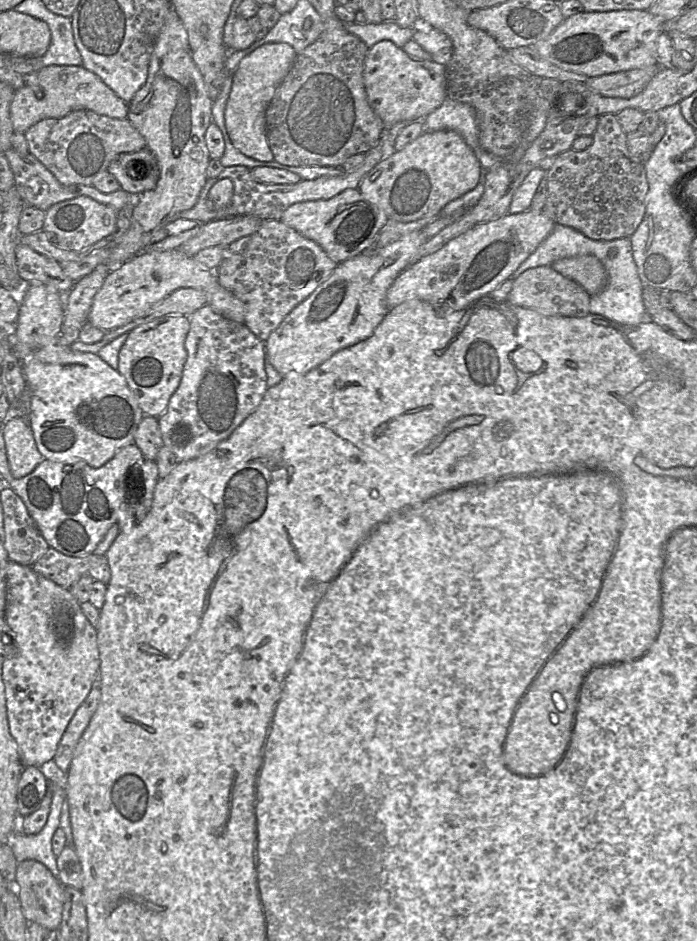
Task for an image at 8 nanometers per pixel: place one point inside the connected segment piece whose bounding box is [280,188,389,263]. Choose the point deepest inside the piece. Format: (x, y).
(345, 225)

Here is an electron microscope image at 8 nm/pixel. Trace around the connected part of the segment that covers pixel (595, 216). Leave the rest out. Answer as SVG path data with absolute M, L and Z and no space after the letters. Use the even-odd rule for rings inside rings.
M615 114L598 117L593 143L583 151L567 150L559 154L547 175L547 199L543 212L555 223L572 227L592 240L614 240L630 237L645 214L648 182L643 157L633 156L627 147L627 134Z

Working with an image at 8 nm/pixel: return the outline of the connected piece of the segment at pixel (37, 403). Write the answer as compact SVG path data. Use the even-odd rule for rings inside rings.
M57 340L22 361L30 393L28 422L37 448L49 460L73 463L79 460L101 467L122 447L134 442L135 432L144 416L125 377L97 353L78 352Z

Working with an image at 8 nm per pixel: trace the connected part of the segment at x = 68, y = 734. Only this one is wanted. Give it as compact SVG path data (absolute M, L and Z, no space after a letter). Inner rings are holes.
M98 674L84 702L77 708L58 744L54 765L67 773L75 747L88 726L101 699L101 679Z

